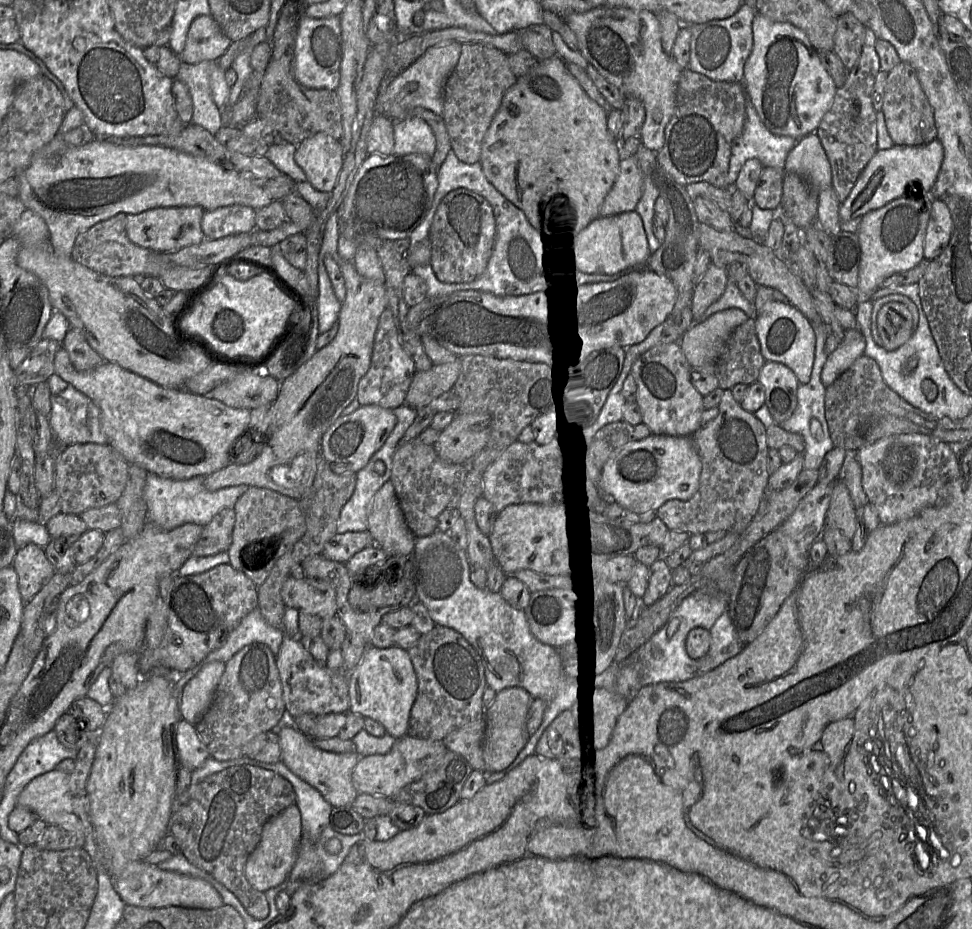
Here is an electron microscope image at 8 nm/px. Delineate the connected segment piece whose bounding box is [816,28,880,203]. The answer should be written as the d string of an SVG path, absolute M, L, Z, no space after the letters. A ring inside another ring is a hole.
M866 28L861 55L849 71L845 84L837 88L833 104L816 130L831 165L832 186L841 203L849 196L859 175L878 150L877 111L871 99L875 79L880 71L880 59L875 50L876 41L874 32Z

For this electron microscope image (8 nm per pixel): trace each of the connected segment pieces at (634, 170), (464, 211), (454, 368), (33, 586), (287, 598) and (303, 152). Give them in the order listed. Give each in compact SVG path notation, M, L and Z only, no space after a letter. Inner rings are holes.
M622 156L617 179L607 195L599 217L635 211L644 191L644 178L635 156Z
M459 188L448 192L433 215L428 239L431 266L437 279L445 283L470 282L486 269L496 240L492 208L479 194Z
M460 359L433 365L430 370L416 371L405 396L405 405L424 408L436 397L450 390L461 369Z
M32 543L18 548L11 566L18 575L19 591L24 603L28 603L56 572L44 549Z
M289 576L280 594L286 608L296 608L322 620L336 615L336 590L327 581L308 578L296 580Z
M317 133L296 146L294 160L305 173L306 181L329 194L342 168L341 142L328 134Z

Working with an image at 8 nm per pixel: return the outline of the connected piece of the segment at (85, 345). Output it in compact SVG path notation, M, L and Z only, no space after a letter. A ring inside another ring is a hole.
M74 327L69 328L62 345L73 366L79 371L94 369L105 362L102 356L91 348L84 334Z

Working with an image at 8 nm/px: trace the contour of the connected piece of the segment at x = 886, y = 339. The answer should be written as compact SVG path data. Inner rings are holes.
M889 302L878 312L878 332L881 347L894 351L906 343L914 332L911 313L899 302Z

